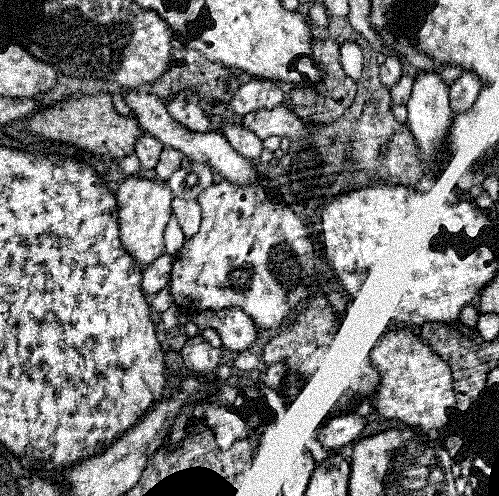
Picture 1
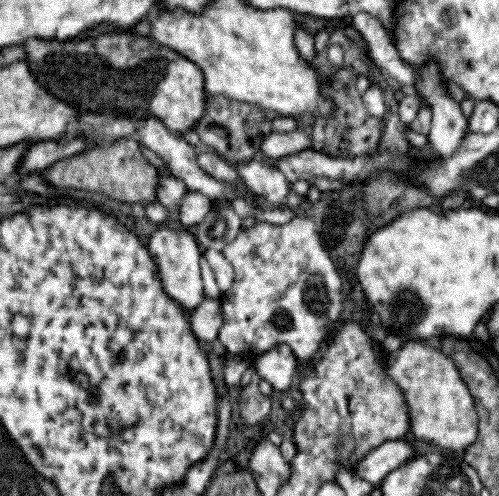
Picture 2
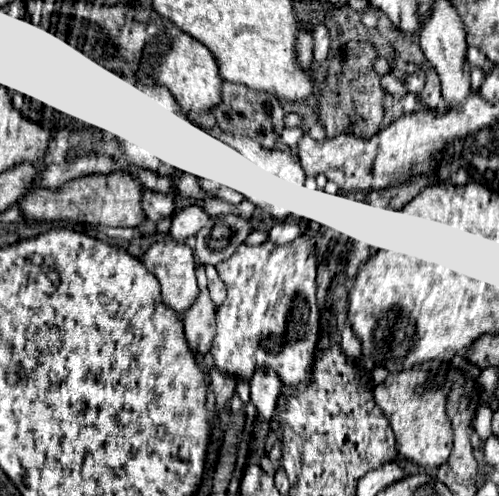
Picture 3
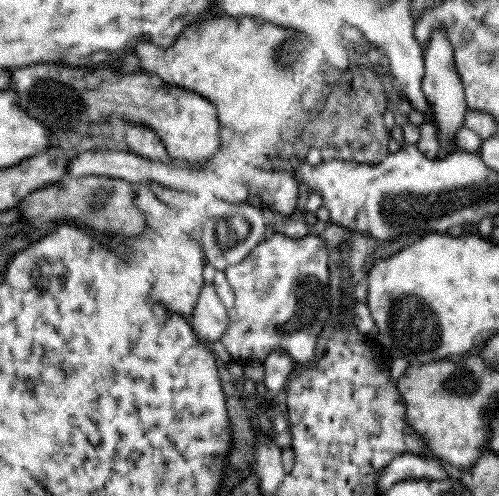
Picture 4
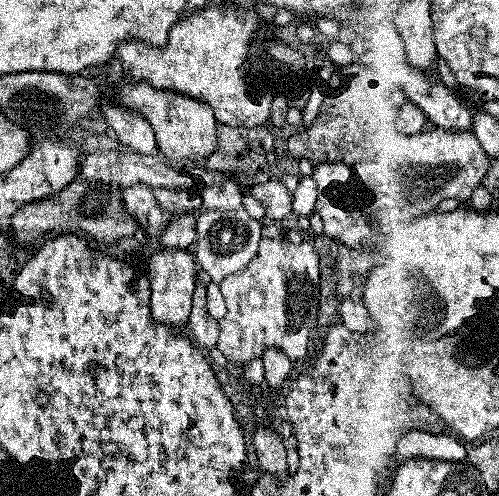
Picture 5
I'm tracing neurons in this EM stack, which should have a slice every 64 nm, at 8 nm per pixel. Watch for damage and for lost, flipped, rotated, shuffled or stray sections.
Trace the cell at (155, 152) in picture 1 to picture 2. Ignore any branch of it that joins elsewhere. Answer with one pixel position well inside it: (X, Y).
(169, 191)

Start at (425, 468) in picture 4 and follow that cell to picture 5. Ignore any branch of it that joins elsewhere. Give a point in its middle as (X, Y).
(446, 448)

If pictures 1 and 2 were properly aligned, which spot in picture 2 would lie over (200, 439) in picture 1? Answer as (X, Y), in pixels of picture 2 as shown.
(247, 494)

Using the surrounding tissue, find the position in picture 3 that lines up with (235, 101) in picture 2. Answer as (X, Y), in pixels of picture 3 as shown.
(245, 89)

